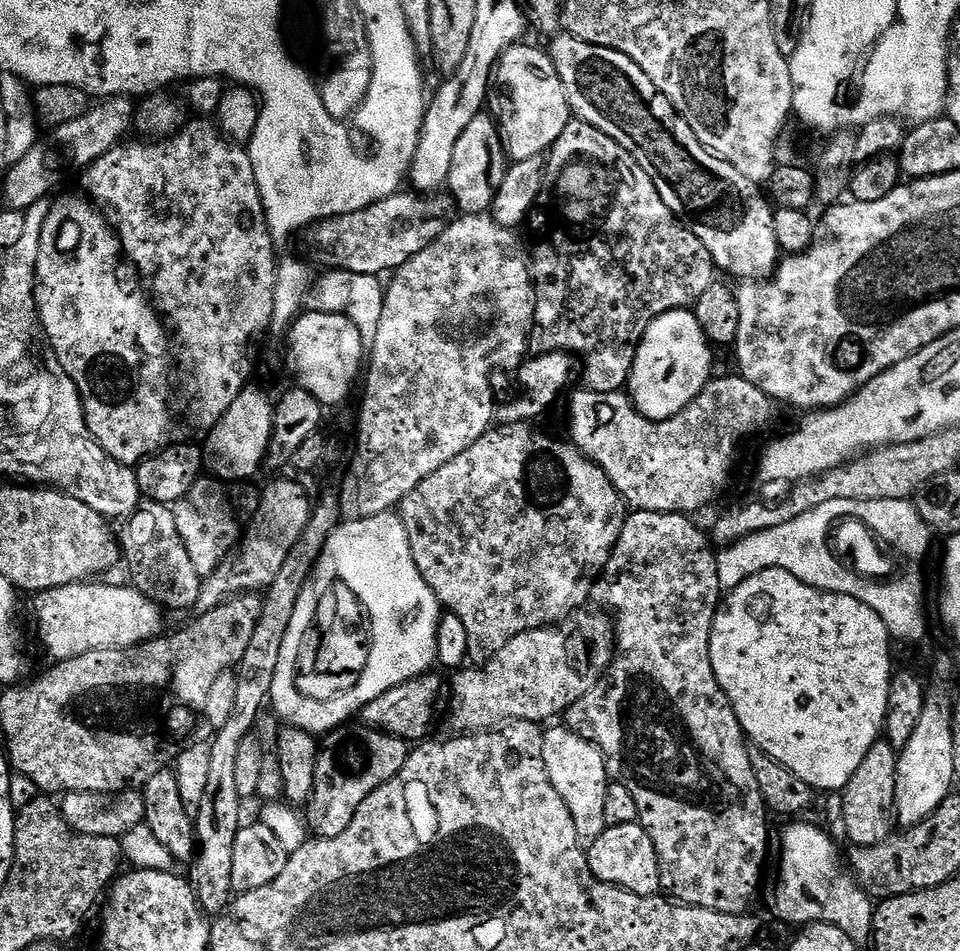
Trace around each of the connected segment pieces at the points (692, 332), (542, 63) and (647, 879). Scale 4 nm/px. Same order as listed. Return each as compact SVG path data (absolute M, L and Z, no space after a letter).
M679 308L654 318L647 343L634 358L626 385L632 407L649 422L673 420L696 401L698 394L702 394L709 380L713 379L712 352L713 345L705 340L695 311Z
M517 42L501 54L495 70L492 71L492 80L488 83L486 99L487 111L496 121L496 130L500 134L503 155L508 155L509 161L512 162L543 157L551 149L552 144L558 142L562 130L566 130L568 121L573 119L564 83L560 80L551 55L545 49L543 52L540 48L531 48L524 43Z
M638 822L605 827L604 833L587 849L588 871L601 884L631 892L637 898L652 898L661 891L660 863L653 843Z

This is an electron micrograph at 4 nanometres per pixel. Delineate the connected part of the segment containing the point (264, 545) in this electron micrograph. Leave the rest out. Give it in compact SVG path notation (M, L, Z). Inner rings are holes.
M276 480L264 496L259 497L258 503L251 513L246 525L246 535L238 547L222 561L208 576L203 577L200 586L201 613L220 608L228 600L245 594L260 594L274 582L278 570L286 562L286 554L294 550L294 542L306 530L308 520L312 516L313 505L308 504L304 497L304 488L292 480ZM248 536L248 537L247 537Z

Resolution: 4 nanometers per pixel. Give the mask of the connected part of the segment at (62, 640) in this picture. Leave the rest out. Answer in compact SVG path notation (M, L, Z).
M104 582L67 584L35 597L40 640L48 651L49 661L78 658L98 650L138 648L157 639L165 631L165 613L159 604L143 596L137 588L100 583Z

